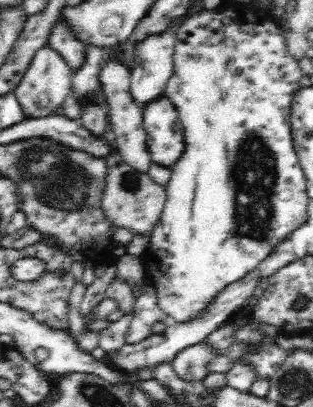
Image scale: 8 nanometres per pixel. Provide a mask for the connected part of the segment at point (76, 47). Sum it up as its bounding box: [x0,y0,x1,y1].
[47,18,84,71]

